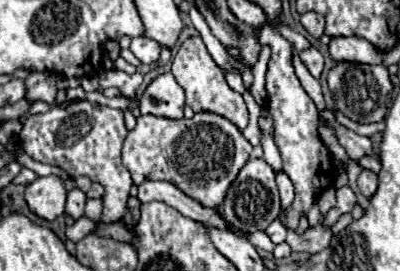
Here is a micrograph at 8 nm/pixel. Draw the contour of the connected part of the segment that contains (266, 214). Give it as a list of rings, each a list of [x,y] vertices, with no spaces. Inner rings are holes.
[[[249,159],[227,191],[223,203],[223,217],[229,223],[233,223],[237,229],[255,233],[255,231],[265,231],[267,225],[279,217],[279,211],[281,203],[279,203],[279,191],[275,185],[273,167],[267,165],[263,159]]]

